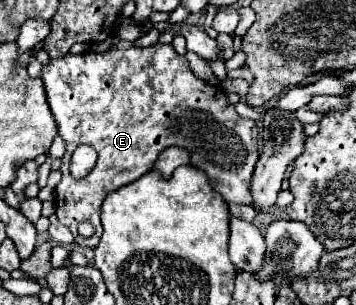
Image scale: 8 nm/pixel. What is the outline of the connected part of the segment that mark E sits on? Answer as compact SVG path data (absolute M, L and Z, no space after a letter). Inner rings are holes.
M156 43L152 47L110 49L106 53L68 53L60 59L50 59L48 65L42 67L42 81L50 111L58 125L58 133L66 141L66 153L60 165L62 181L56 187L56 217L72 231L78 245L92 249L98 245L102 235L100 207L104 197L110 191L120 189L122 185L128 185L148 173L160 151L164 151L166 147L186 149L190 153L190 165L204 171L210 179L212 189L216 189L228 203L252 205L248 181L258 161L258 127L254 121L244 119L236 113L234 105L228 101L220 87L198 79L192 73L186 57L178 55L172 45ZM82 143L96 149L98 161L84 179L74 179L70 173L70 157ZM80 223L90 223L94 227L94 235L82 237L78 233Z

